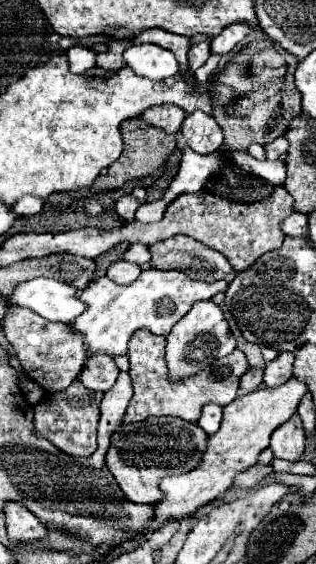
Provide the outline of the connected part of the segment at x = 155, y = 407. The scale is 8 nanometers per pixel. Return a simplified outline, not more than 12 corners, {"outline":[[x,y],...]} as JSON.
{"outline":[[165,337],[129,339],[133,397],[123,423],[229,405],[249,363],[243,351],[179,383],[169,381]]}

